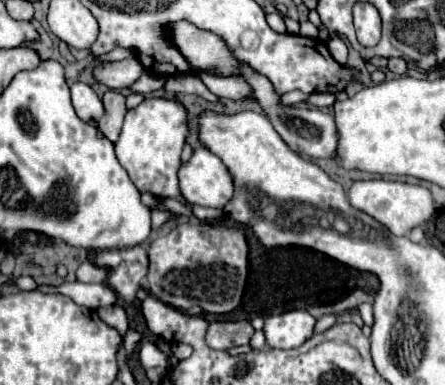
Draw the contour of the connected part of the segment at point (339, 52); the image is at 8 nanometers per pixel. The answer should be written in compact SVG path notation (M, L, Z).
M333 37L333 39L327 43L327 47L329 47L329 51L331 51L331 55L333 55L335 61L339 61L341 65L347 63L347 45L345 45L343 39Z

